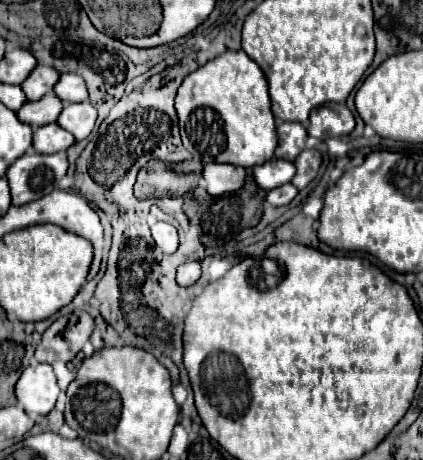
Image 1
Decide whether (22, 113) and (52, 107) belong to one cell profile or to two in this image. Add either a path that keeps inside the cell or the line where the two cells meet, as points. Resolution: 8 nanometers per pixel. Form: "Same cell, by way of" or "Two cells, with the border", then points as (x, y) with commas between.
Same cell, by way of (37, 116)

